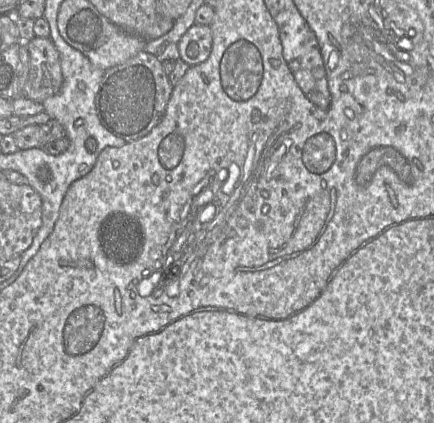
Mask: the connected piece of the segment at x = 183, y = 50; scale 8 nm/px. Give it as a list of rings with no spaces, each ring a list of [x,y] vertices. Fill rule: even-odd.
[[[193,24],[177,43],[182,59],[189,66],[204,62],[212,48],[212,31],[210,25]]]

